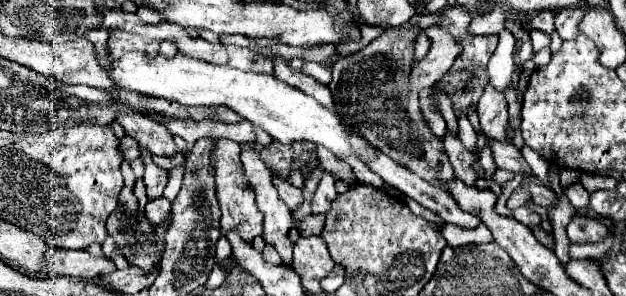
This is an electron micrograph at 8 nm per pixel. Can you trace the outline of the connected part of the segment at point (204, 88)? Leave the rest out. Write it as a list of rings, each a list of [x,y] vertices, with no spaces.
[[[132,51],[118,61],[110,59],[110,65],[110,79],[116,85],[142,95],[174,100],[186,106],[214,106],[216,103],[226,105],[250,123],[260,125],[272,139],[280,143],[312,141],[330,149],[338,159],[356,157],[360,161],[368,161],[376,159],[378,155],[376,147],[364,135],[360,135],[356,127],[342,123],[336,113],[322,107],[314,97],[276,79],[274,75],[246,73],[240,69],[206,63],[190,58],[180,51],[175,57],[168,59],[160,53],[154,59],[148,59],[144,53]]]

